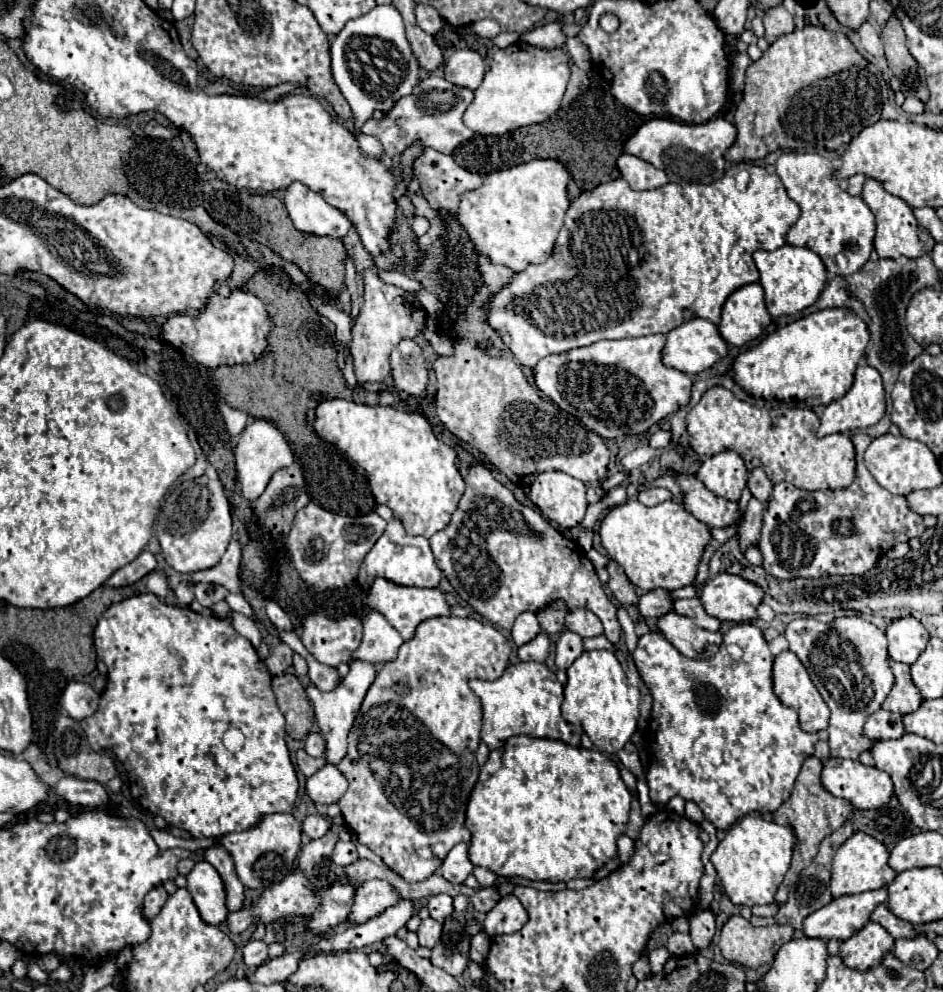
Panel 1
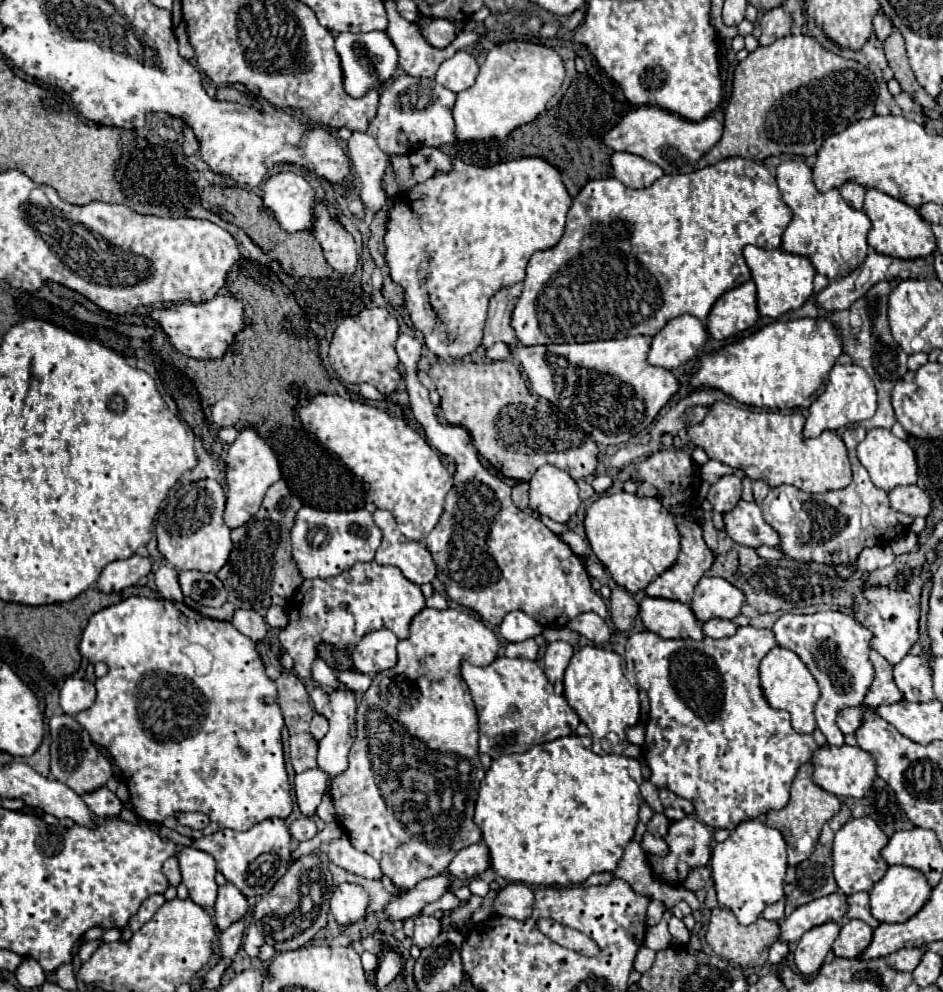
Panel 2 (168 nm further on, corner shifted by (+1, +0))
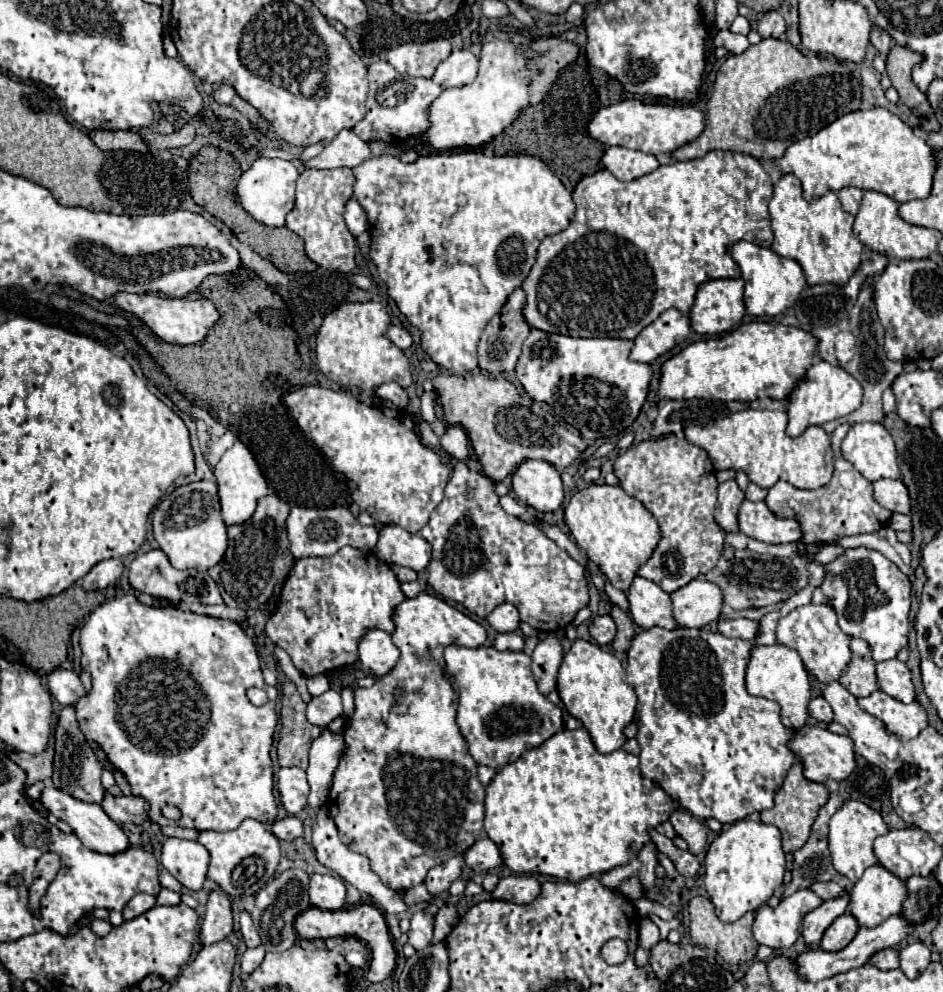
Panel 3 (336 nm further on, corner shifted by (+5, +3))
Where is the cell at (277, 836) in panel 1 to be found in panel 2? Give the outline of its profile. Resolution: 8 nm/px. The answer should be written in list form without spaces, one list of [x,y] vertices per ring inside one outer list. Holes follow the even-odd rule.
[[[264,819],[248,831],[240,833],[232,829],[222,829],[212,835],[196,839],[194,847],[210,853],[218,863],[218,871],[226,877],[228,883],[238,887],[244,897],[266,895],[276,885],[276,881],[286,873],[290,863],[290,833],[286,821],[282,819]]]

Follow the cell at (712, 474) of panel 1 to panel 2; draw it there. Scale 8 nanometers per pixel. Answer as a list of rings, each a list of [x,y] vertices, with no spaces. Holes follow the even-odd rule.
[[[724,475],[720,477],[708,493],[708,499],[714,505],[714,511],[718,513],[728,513],[732,511],[738,501],[740,501],[740,491],[742,491],[742,483],[736,475]]]

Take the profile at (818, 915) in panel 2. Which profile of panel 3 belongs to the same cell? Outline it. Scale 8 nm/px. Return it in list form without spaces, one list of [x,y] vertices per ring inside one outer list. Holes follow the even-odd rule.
[[[798,890],[792,896],[782,898],[776,908],[762,906],[756,912],[752,926],[756,942],[774,950],[790,948],[800,938],[800,926],[806,912],[812,912],[822,902],[824,900],[814,896],[814,892]]]

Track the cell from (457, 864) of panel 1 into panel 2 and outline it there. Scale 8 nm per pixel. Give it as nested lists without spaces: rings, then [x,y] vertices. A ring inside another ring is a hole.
[[[484,843],[470,845],[462,849],[450,863],[448,871],[458,879],[474,879],[476,875],[482,875],[490,867],[490,853]]]

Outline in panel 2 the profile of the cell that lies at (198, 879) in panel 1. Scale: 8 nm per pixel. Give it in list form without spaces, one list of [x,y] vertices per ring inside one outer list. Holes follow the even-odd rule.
[[[184,847],[176,855],[180,863],[182,883],[186,885],[190,899],[200,907],[212,907],[216,901],[216,861],[210,853],[196,847]]]

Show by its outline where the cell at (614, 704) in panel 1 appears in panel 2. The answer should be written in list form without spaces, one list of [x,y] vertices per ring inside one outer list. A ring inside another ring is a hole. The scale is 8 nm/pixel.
[[[586,645],[578,649],[564,673],[564,697],[568,705],[578,713],[580,721],[586,723],[586,727],[590,729],[594,753],[623,753],[628,747],[626,729],[638,723],[640,697],[638,689],[626,681],[624,659],[618,653],[596,645]]]

